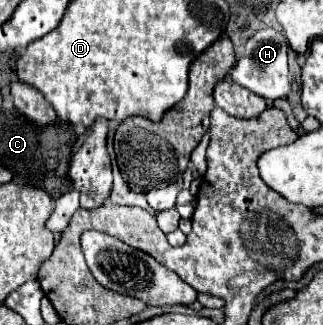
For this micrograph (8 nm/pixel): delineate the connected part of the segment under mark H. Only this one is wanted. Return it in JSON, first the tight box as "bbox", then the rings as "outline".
{"bbox":[232,28,290,100],"outline":[[[274,28],[258,30],[244,46],[244,54],[236,62],[232,70],[232,78],[236,84],[248,88],[250,92],[256,92],[264,96],[266,100],[286,98],[290,90],[290,78],[288,78],[288,40],[284,34],[280,34]]]}

